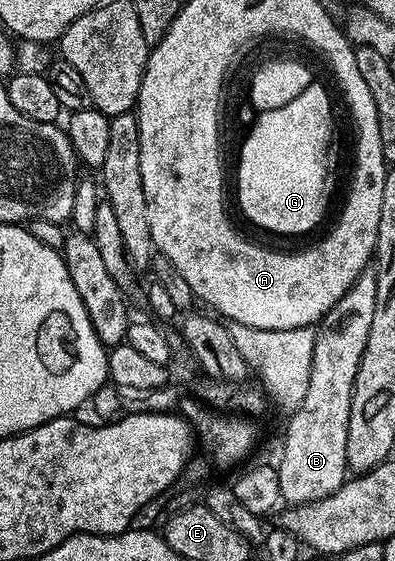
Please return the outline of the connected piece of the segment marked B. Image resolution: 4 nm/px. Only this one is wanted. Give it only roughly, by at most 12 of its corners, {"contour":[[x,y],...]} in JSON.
{"contour":[[368,267],[315,329],[277,460],[288,506],[348,480],[349,407],[377,308]]}

